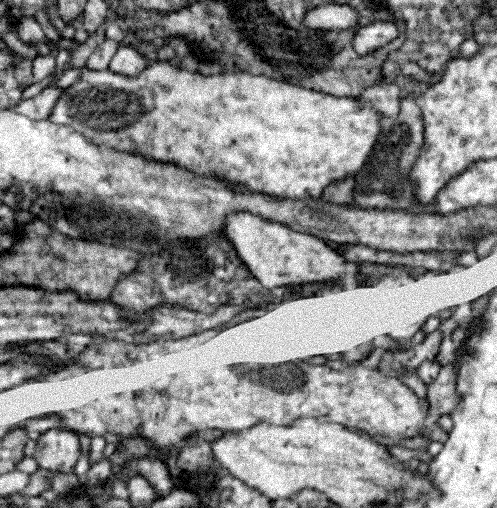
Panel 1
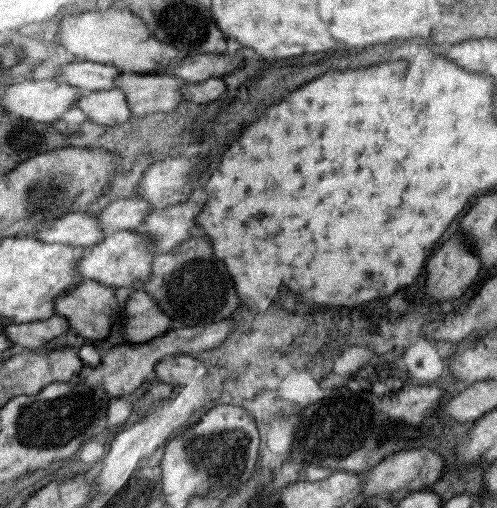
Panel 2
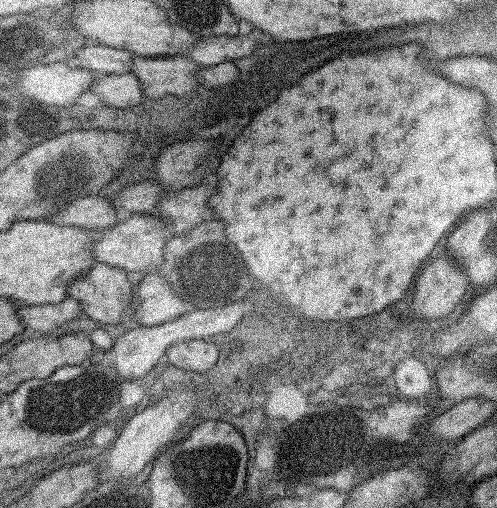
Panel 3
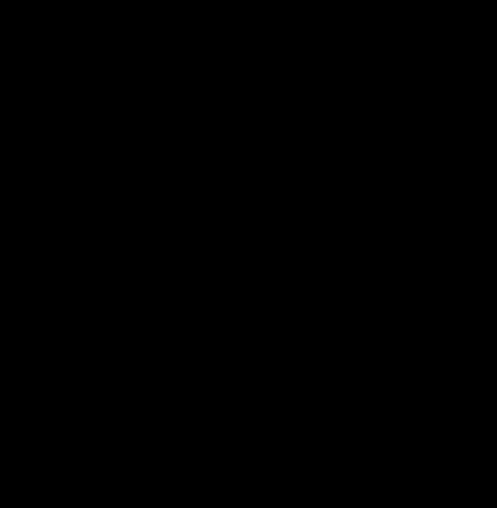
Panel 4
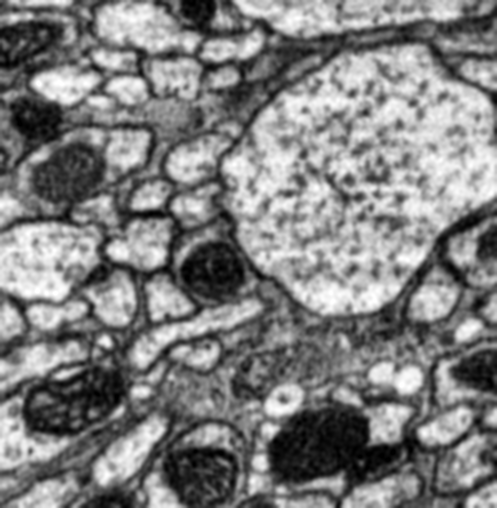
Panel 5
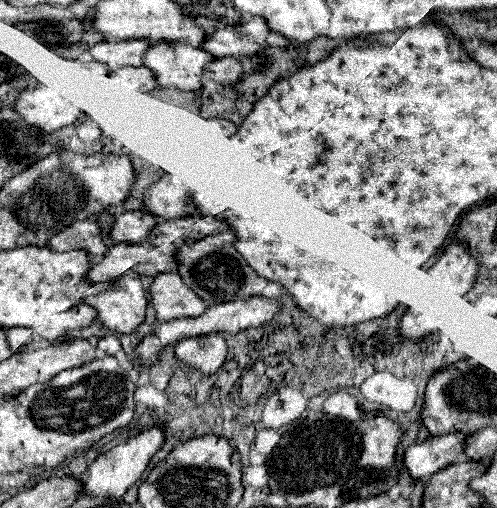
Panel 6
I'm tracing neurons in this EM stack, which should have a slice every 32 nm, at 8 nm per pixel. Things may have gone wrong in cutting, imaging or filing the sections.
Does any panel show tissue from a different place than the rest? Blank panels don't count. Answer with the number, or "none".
1

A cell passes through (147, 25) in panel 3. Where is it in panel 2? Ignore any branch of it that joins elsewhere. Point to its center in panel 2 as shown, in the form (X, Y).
(113, 36)

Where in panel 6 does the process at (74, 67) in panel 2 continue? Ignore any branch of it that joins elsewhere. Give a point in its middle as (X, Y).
(116, 54)

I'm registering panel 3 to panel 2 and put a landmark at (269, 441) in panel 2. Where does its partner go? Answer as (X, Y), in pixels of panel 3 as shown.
(258, 457)

